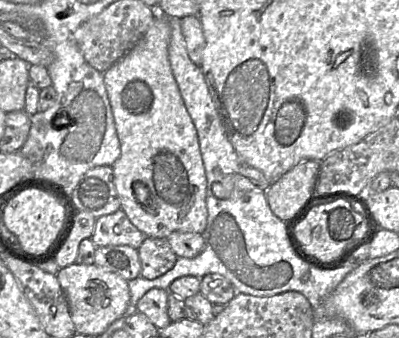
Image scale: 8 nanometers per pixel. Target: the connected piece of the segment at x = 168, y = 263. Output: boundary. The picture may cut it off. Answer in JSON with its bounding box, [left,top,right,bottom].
[137,237,178,279]

